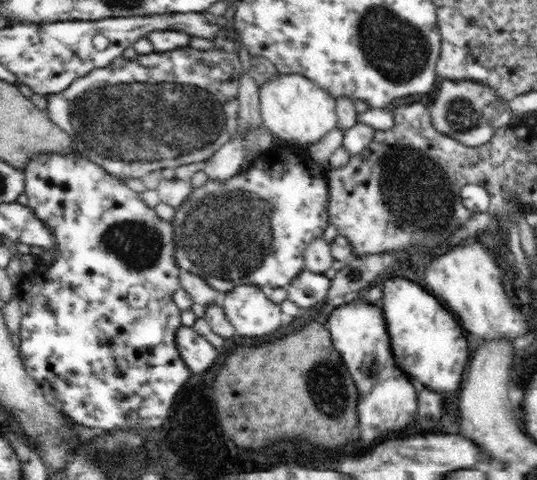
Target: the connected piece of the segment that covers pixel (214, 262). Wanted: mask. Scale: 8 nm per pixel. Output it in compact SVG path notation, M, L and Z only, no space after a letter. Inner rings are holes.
M283 141L282 145L259 154L248 169L239 170L233 178L225 182L209 178L202 187L191 188L190 196L179 209L175 209L173 217L176 224L173 236L176 264L182 270L197 274L224 294L243 284L267 291L279 286L287 289L293 278L305 270L305 248L313 238L321 237L330 224L326 176L327 172L307 157L305 148L289 146Z

